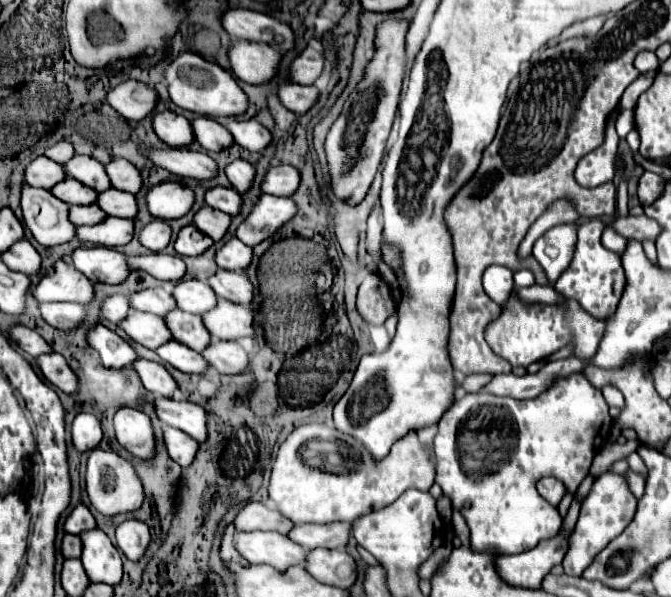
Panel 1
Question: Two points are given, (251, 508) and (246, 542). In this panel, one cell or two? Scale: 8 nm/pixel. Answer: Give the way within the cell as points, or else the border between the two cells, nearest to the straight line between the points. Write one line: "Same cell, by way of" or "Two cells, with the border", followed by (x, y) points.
Two cells, with the border (240, 532), (249, 532), (256, 530), (266, 532), (274, 531), (277, 533), (282, 533), (283, 535), (287, 536)

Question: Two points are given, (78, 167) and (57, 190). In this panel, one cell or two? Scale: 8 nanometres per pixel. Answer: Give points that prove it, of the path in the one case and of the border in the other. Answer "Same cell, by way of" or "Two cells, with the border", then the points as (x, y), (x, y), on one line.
Two cells, with the border (66, 176), (72, 177), (73, 179), (77, 179), (77, 181), (84, 183), (87, 187), (92, 187), (98, 193)

